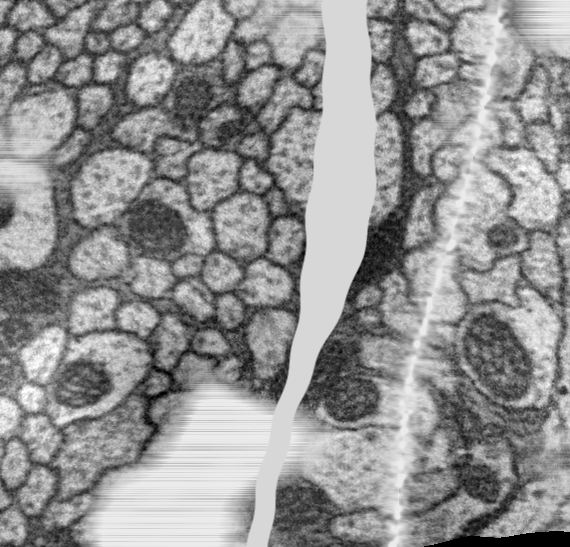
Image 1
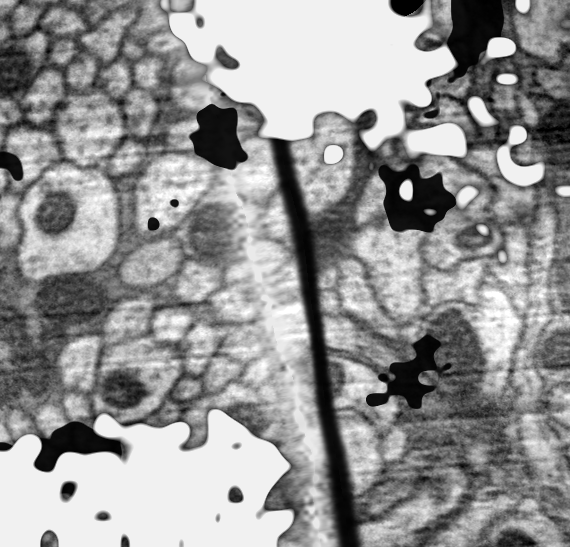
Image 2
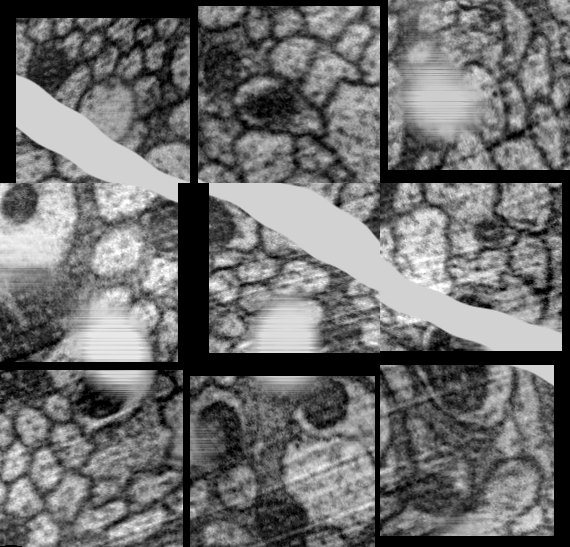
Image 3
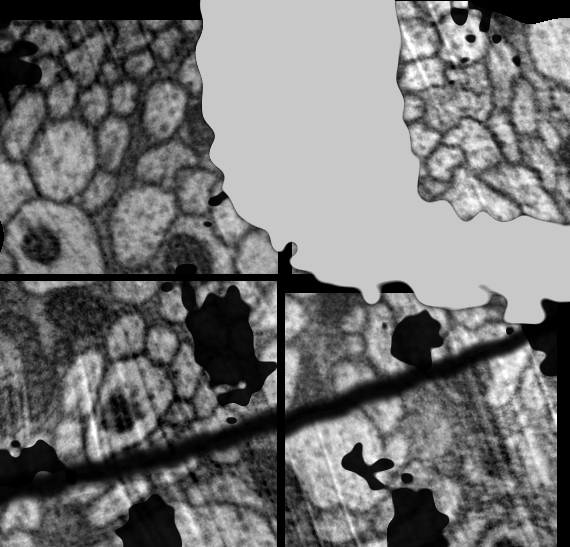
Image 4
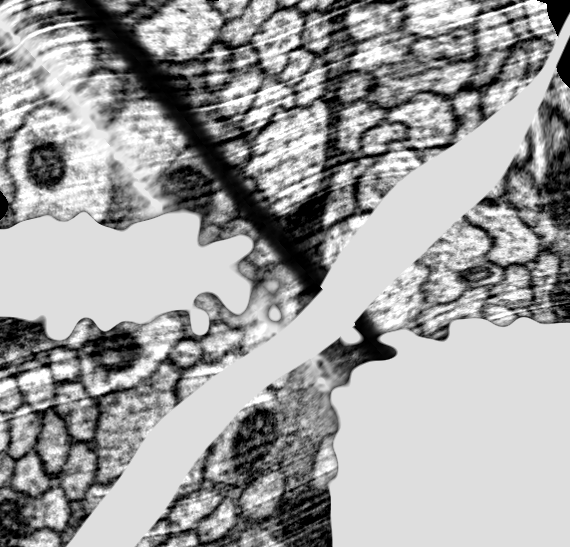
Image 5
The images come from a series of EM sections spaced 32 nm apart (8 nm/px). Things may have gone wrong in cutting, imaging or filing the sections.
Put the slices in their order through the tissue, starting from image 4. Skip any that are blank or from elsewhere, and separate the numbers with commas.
4, 2, 5, 1, 3

